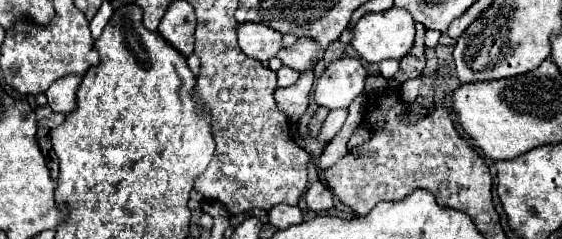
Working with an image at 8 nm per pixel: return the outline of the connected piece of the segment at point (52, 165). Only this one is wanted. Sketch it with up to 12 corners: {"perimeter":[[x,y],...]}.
{"perimeter":[[49,105],[37,107],[37,141],[45,153],[51,177],[57,177],[59,161],[51,145],[51,127],[65,115]]}

